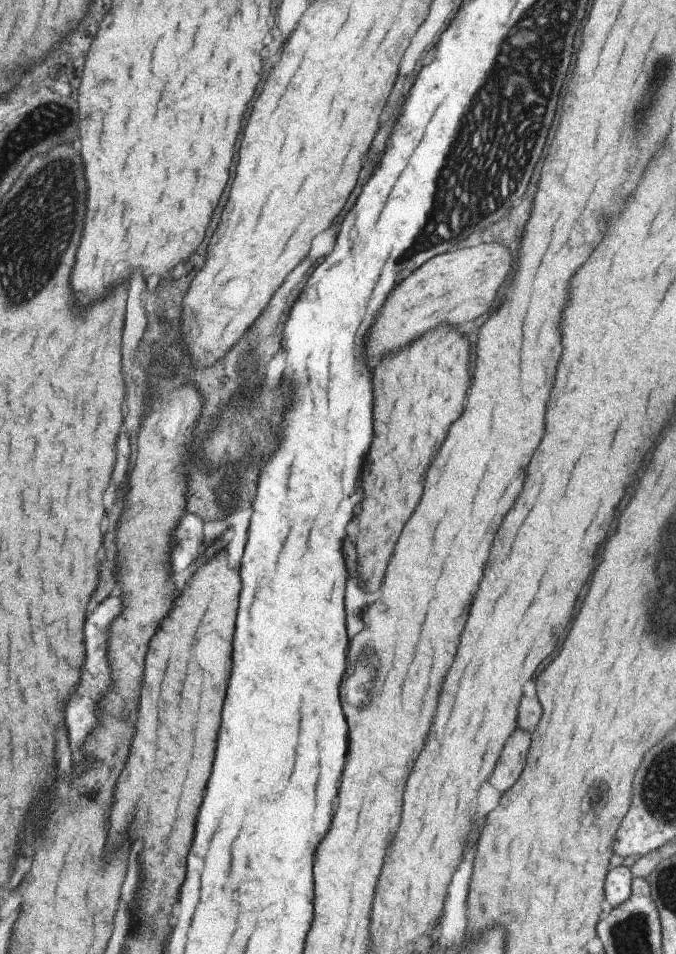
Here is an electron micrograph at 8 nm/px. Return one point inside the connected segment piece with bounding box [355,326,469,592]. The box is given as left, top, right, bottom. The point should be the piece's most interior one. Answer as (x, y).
(418, 394)

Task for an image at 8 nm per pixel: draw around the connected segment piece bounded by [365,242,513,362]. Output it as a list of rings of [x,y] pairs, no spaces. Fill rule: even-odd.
[[[481,242],[476,246],[458,247],[451,252],[439,254],[427,260],[423,266],[413,270],[409,278],[399,282],[399,288],[395,286],[395,290],[391,290],[391,294],[387,296],[387,302],[379,308],[381,310],[379,318],[375,318],[375,326],[371,326],[371,334],[367,334],[367,350],[365,350],[367,362],[373,358],[383,358],[391,352],[397,352],[399,348],[407,346],[409,342],[417,340],[427,330],[439,324],[449,324],[451,327],[461,326],[489,312],[491,306],[497,302],[497,292],[511,270],[511,262],[513,258],[509,256],[509,252],[497,242]]]

